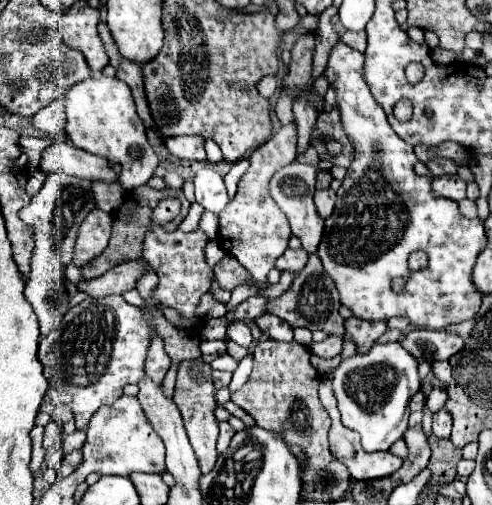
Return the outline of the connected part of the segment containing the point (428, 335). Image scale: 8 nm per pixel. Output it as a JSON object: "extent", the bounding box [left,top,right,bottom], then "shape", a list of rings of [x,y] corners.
{"extent":[403,329,463,361],"shape":[[[415,329],[415,331],[407,333],[403,339],[403,345],[419,361],[449,359],[451,355],[455,355],[463,349],[463,341],[457,333],[429,331],[429,329]]]}

